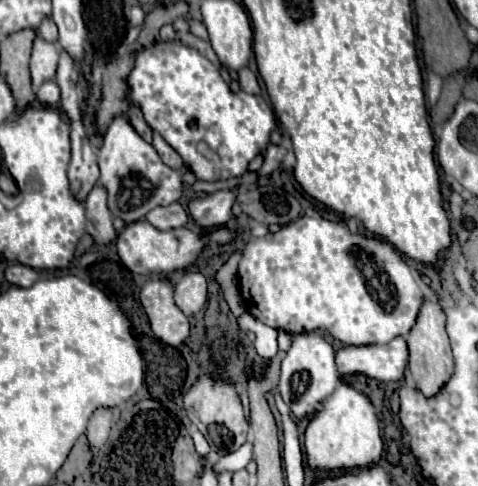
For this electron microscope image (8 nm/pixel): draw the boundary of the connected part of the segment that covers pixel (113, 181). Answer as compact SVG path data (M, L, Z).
M126 116L114 118L110 124L102 148L98 150L100 180L98 184L108 192L108 210L114 218L122 218L126 224L144 218L152 208L178 202L182 196L182 174L186 168L168 168L152 144L144 142L130 126Z

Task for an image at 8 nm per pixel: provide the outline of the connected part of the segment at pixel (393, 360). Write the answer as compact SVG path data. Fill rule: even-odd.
M398 336L382 346L344 346L334 358L342 378L362 374L380 382L398 382L406 368L406 342Z

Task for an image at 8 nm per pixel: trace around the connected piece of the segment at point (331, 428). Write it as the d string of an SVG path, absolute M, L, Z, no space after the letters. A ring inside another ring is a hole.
M340 382L330 398L322 402L322 408L310 418L304 436L306 464L310 470L354 470L366 468L380 460L382 456L382 438L380 438L380 420L374 412L372 402L366 394L354 390L350 384Z

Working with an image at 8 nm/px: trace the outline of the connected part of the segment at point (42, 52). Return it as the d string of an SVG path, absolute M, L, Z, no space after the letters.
M36 36L34 48L32 48L32 58L30 58L30 74L32 74L34 88L38 88L46 80L54 80L58 56L60 56L60 52L58 52L56 44L46 42L42 36Z

